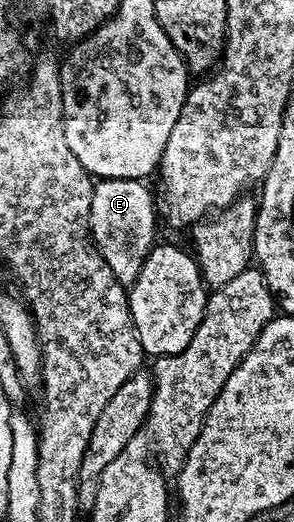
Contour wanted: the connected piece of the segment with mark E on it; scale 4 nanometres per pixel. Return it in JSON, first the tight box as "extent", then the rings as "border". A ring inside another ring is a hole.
{"extent":[88,178,156,288],"border":[[[103,178],[95,181],[92,192],[88,224],[94,247],[104,256],[104,264],[112,268],[112,276],[127,288],[136,280],[148,252],[156,245],[156,198],[151,187],[149,190],[145,185],[142,180]]]}

